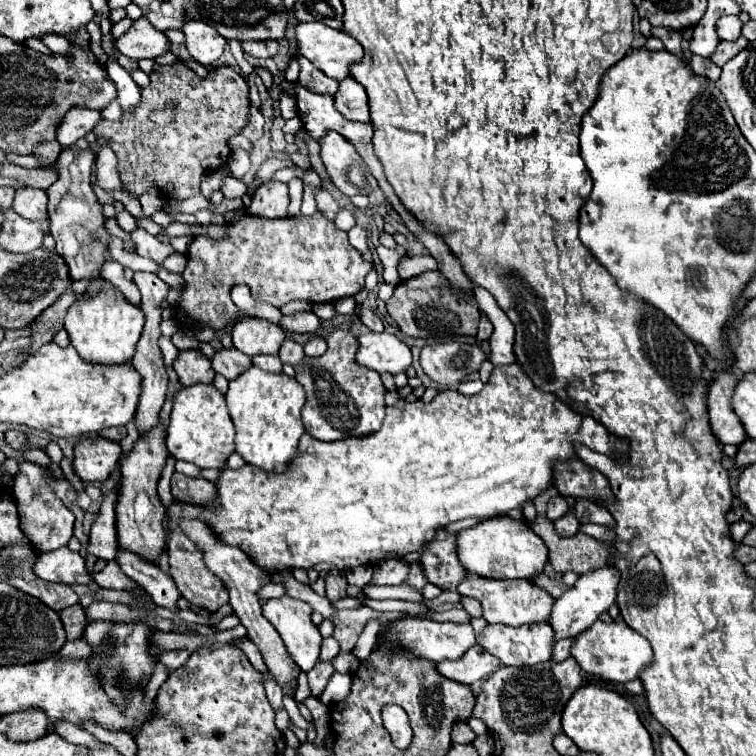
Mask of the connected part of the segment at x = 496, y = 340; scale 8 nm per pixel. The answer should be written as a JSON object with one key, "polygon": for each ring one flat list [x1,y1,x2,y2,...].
{"polygon":[[473,285,473,293,475,293,475,299,479,303,481,313,485,313,495,327,495,331,491,335,491,357,489,359,497,367,517,363,517,357,513,353,513,341,515,341,513,323,509,321,505,311,497,305,497,301,493,299,493,295,487,289]]}

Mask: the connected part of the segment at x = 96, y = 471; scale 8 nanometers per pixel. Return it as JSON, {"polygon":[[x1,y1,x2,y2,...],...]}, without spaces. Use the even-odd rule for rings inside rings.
{"polygon":[[83,437,75,445,75,473,87,483,103,483,115,471,123,451,121,445,103,437]]}

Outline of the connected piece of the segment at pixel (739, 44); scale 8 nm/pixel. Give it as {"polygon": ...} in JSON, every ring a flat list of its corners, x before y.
{"polygon":[[743,37,735,39,735,41,719,41,715,53,713,53,709,59,711,59,715,65,723,67,731,57,735,57,739,51,743,51,743,49,747,47,747,43,749,43,749,41,743,39]]}

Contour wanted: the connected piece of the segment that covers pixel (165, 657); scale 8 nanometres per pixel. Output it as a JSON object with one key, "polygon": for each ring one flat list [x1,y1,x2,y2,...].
{"polygon":[[167,651,167,653,163,653,159,657,159,661,167,667,169,673,175,671,177,667,183,667,187,663,187,659,189,659,189,653,187,651]]}

